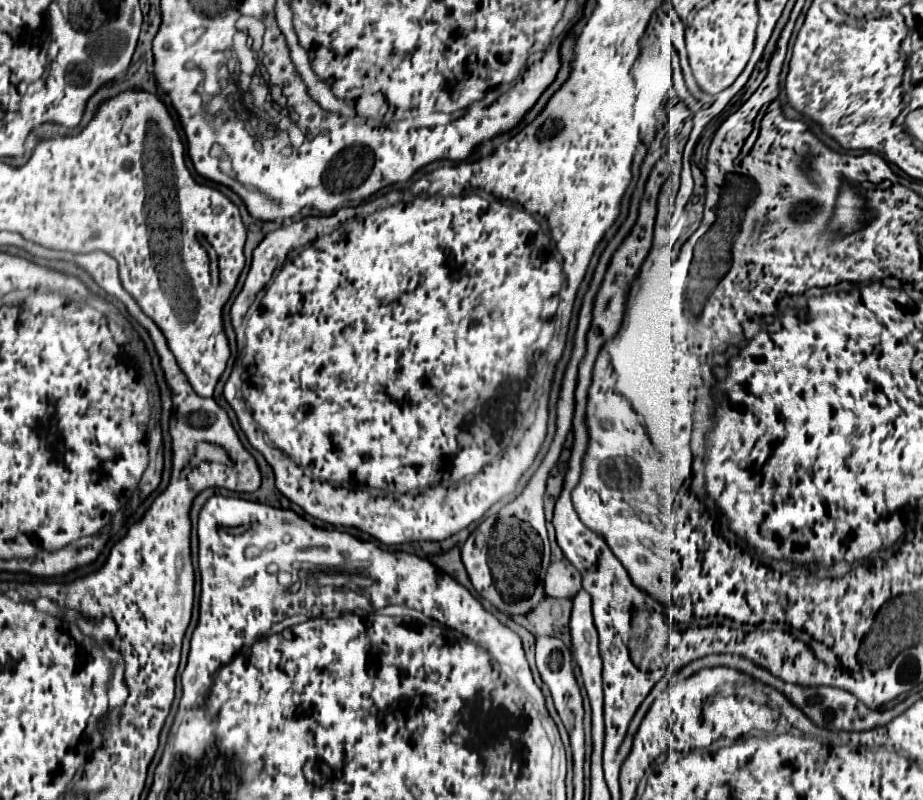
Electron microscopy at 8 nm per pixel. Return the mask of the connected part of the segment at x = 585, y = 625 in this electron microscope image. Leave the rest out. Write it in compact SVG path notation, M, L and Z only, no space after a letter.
M580 590L576 596L574 596L574 608L572 608L572 618L570 618L570 636L572 636L572 658L574 662L578 664L580 672L582 672L582 680L584 680L584 688L588 692L588 698L590 698L590 704L592 704L592 710L600 710L598 712L598 718L594 718L592 714L592 720L602 720L602 658L600 658L600 652L598 652L598 633L594 628L594 622L592 622L592 612L590 612L590 594Z

